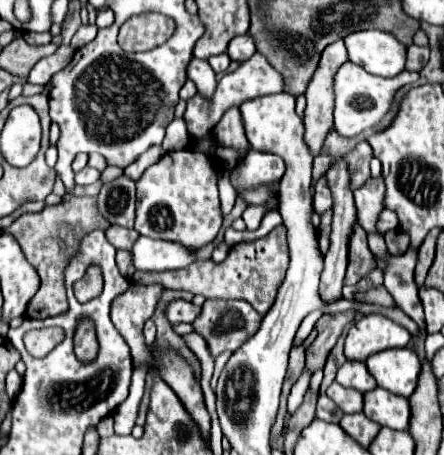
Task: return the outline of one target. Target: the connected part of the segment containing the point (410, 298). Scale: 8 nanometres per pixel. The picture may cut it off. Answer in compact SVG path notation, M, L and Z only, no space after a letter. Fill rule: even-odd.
M369 234L371 252L385 262L385 288L395 298L397 306L417 322L421 330L425 330L425 314L423 304L419 300L419 290L413 282L413 270L417 262L417 248L409 248L401 256L391 256L387 252L385 240L381 234Z

